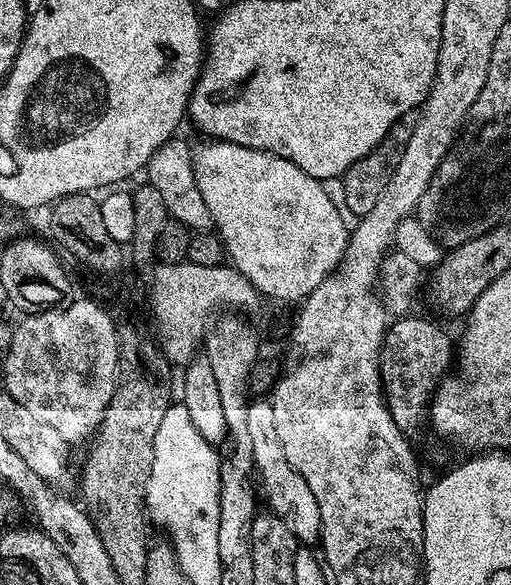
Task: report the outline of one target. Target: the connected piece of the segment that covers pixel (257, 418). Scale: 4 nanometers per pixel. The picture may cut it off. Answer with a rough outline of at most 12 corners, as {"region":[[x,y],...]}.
{"region":[[268,399],[247,410],[268,511],[302,545],[318,543],[319,504],[287,462]]}

